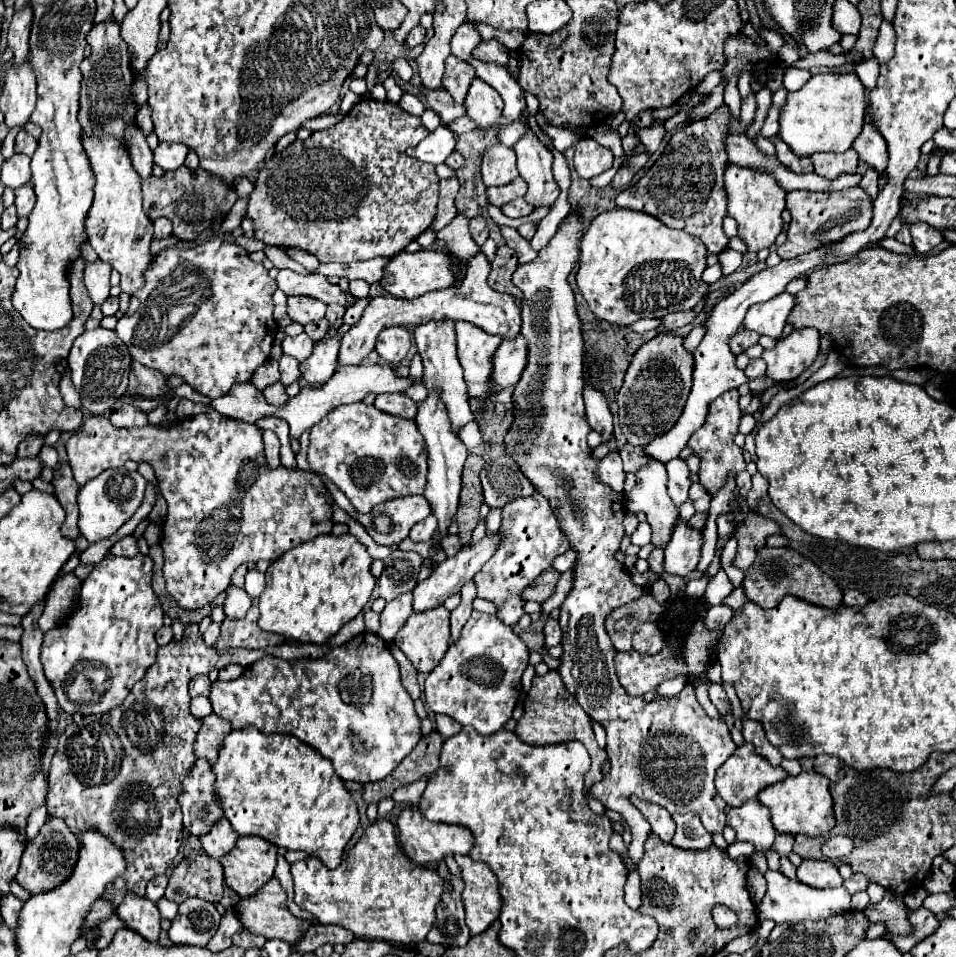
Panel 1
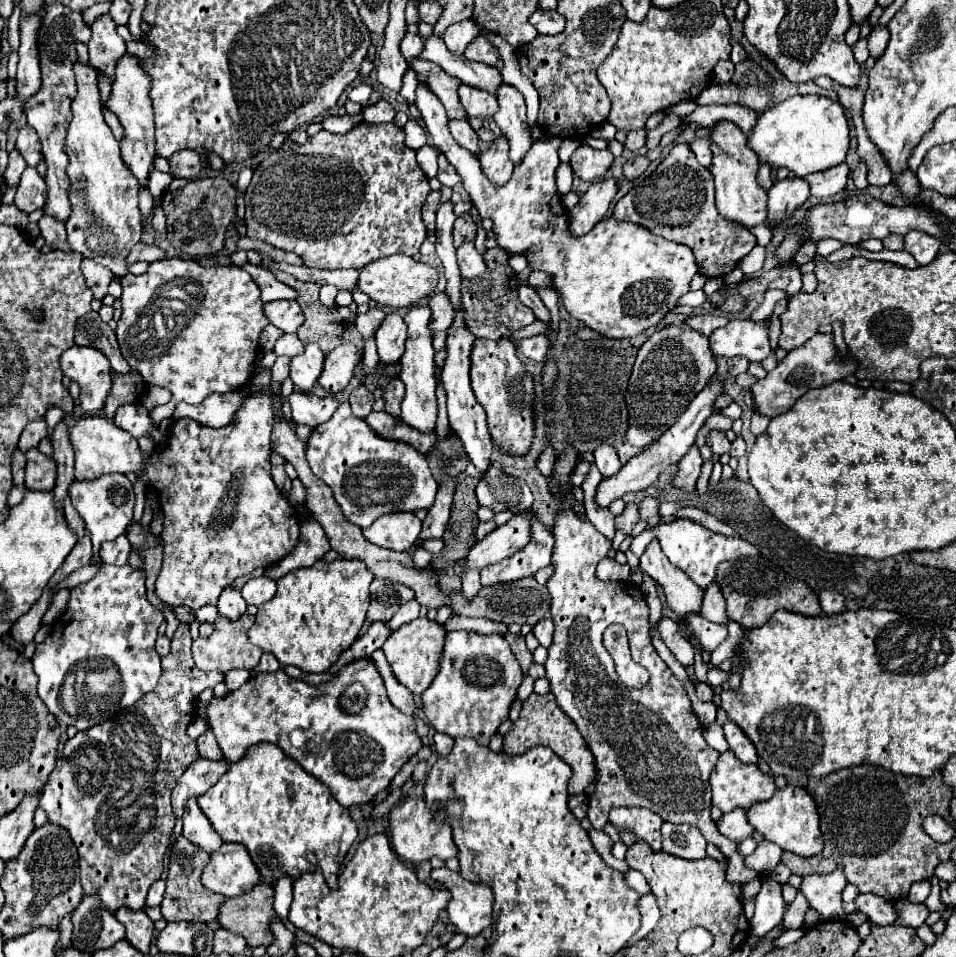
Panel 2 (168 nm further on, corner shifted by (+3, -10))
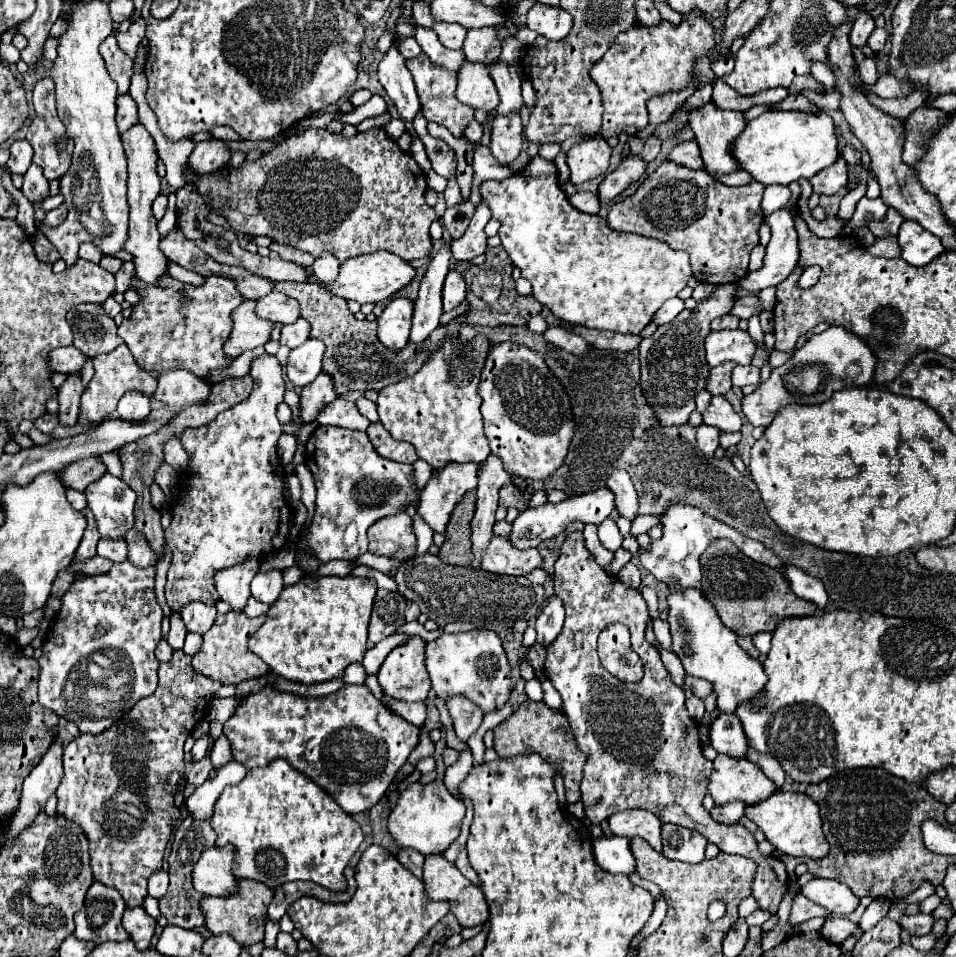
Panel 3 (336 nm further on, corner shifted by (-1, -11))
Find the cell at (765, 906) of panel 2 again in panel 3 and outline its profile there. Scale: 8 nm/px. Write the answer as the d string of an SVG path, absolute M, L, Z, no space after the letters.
M758 908L746 918L746 922L748 922L748 926L762 926L766 920L770 920L770 916L772 916L772 912L764 912Z

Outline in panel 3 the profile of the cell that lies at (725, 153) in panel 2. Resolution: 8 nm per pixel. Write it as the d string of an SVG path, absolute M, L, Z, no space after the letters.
M712 102L690 114L690 128L694 130L696 142L700 144L706 172L718 176L718 174L732 174L732 172L740 170L740 164L736 164L736 158L732 156L732 152L728 152L728 144L732 144L732 140L736 140L736 136L740 136L740 132L744 130L744 124L746 124L746 120L744 120L742 112L720 110Z

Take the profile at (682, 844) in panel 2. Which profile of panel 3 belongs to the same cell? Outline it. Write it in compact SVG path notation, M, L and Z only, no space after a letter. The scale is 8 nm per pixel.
M662 824L662 854L670 860L680 860L680 862L702 862L706 844L702 834L692 832L690 828L676 826L676 824Z

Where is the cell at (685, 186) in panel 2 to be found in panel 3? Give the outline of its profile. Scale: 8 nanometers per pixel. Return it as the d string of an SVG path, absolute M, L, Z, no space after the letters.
M664 160L660 168L652 172L630 198L624 198L622 202L616 202L612 206L608 214L608 224L610 228L616 228L620 232L650 236L670 244L670 248L688 252L694 278L702 282L730 284L742 280L748 274L750 252L754 246L758 246L758 228L764 218L760 210L762 194L764 194L764 186L760 182L730 188L714 180L706 170L690 170L690 168L676 166L670 160Z

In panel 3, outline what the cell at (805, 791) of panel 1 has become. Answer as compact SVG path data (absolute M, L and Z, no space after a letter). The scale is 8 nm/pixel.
M778 790L764 802L746 806L746 818L750 818L764 832L766 840L782 854L808 858L824 858L828 854L828 842L822 832L818 806L806 794Z

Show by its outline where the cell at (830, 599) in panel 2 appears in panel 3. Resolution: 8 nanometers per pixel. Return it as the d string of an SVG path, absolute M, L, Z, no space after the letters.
M786 566L786 580L790 582L790 588L796 596L800 596L808 602L814 602L820 610L824 610L828 606L830 598L828 598L828 592L820 580L816 580L792 566Z

